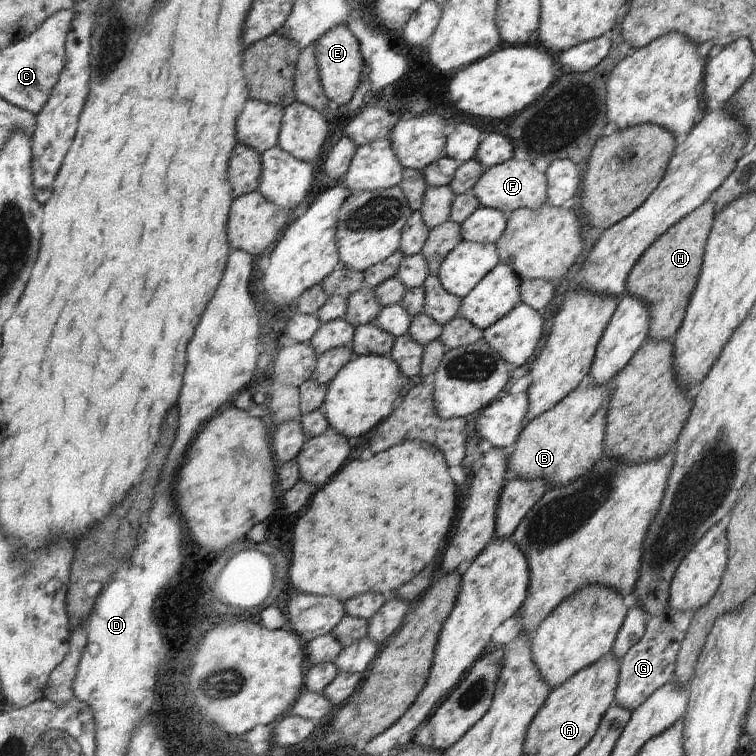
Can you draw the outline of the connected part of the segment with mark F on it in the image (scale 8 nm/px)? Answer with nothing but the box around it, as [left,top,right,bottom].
[471,158,548,214]

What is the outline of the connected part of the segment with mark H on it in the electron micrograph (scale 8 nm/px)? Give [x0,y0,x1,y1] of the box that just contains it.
[624,198,715,341]

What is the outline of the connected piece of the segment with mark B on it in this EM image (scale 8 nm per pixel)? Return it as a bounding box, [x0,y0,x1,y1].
[507,382,611,487]

